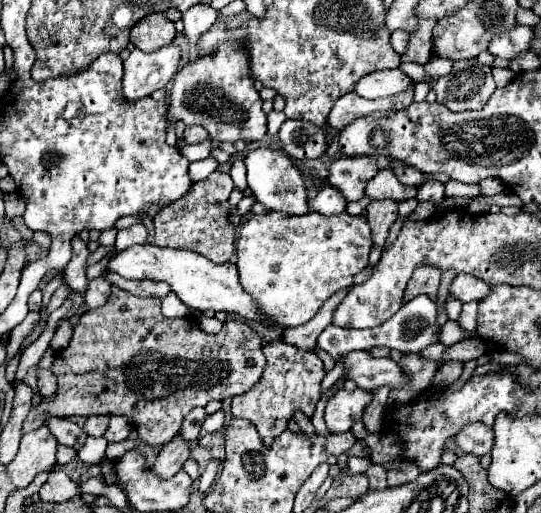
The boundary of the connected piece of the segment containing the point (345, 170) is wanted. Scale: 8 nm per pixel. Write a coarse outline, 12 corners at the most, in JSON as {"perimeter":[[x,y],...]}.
{"perimeter":[[343,157],[329,183],[347,201],[365,197],[377,171],[375,157]]}

